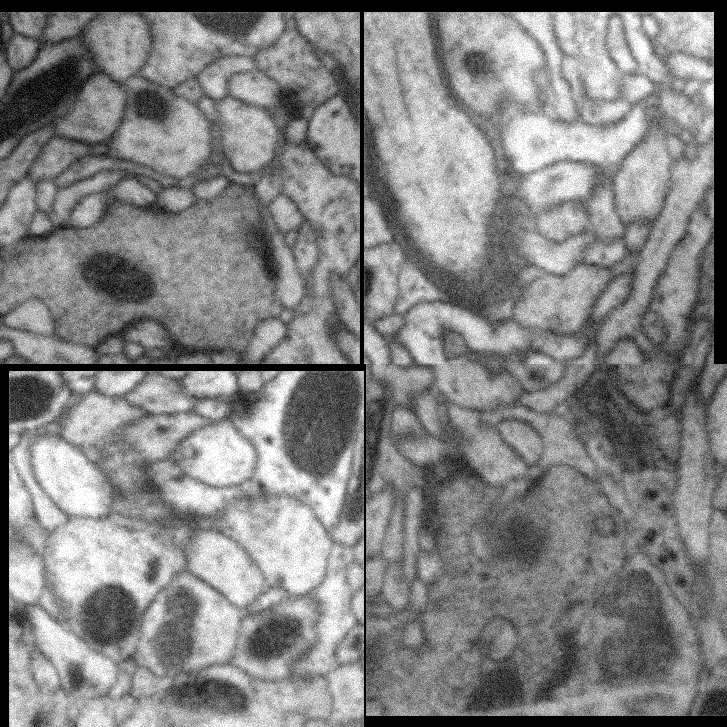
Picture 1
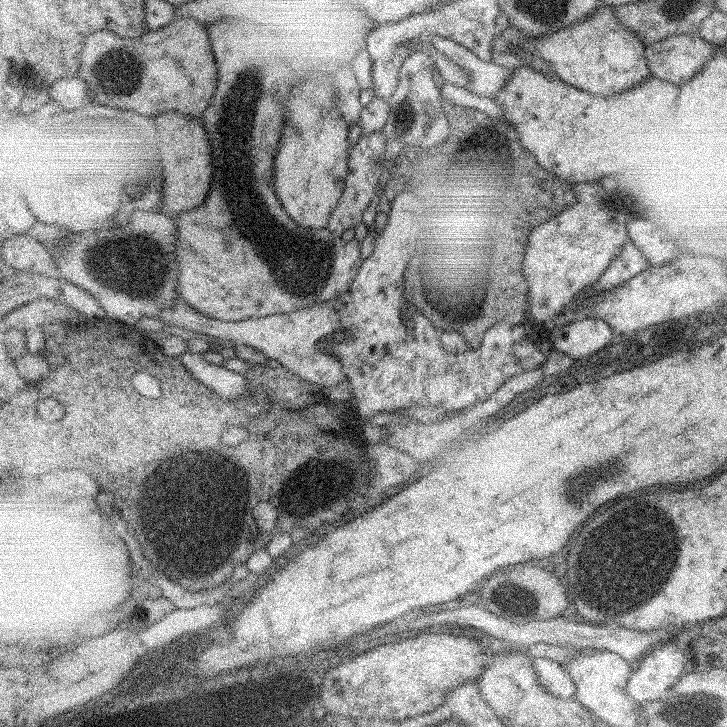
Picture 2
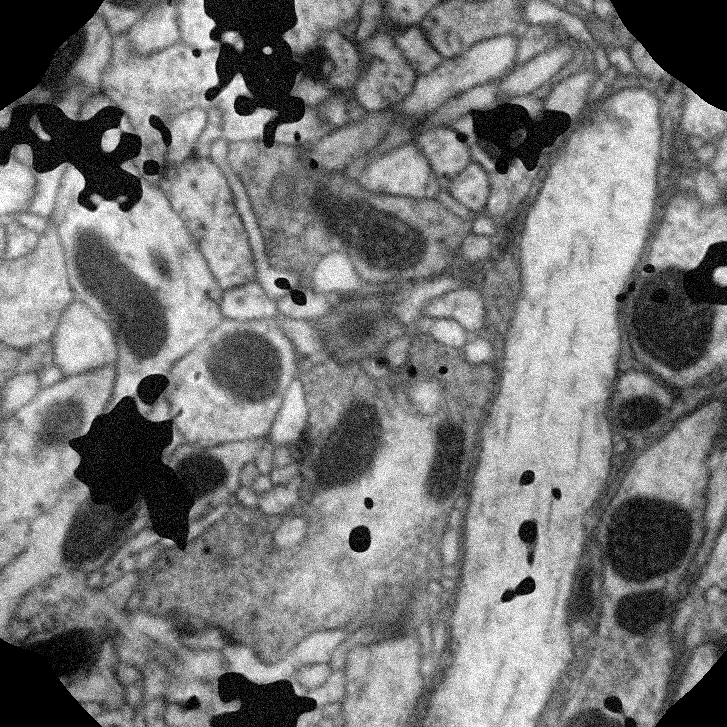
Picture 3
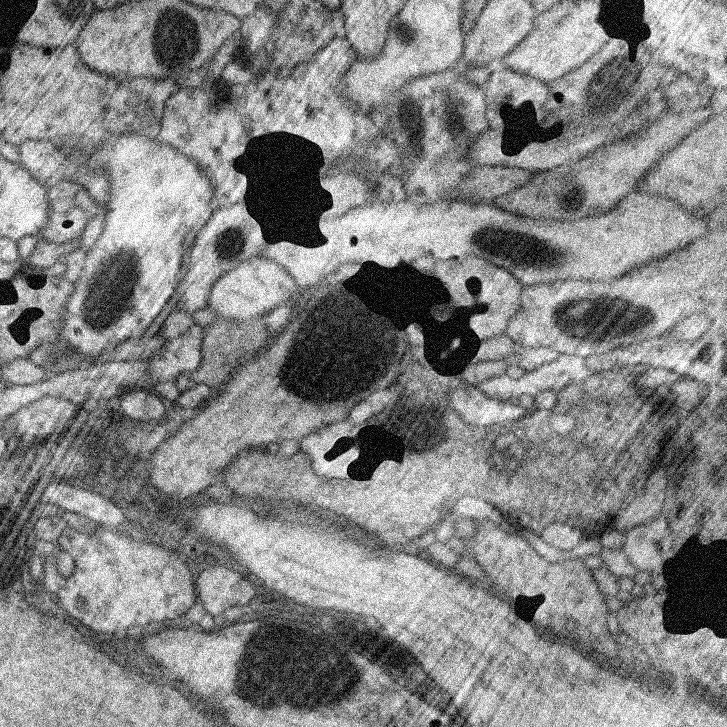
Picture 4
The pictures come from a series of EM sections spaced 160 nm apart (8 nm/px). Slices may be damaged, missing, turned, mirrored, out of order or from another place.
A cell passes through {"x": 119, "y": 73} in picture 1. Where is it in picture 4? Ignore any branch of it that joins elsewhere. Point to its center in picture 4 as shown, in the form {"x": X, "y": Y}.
{"x": 51, "y": 6}

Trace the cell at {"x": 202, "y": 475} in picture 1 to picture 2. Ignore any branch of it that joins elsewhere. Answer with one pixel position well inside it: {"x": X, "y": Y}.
{"x": 312, "y": 175}

